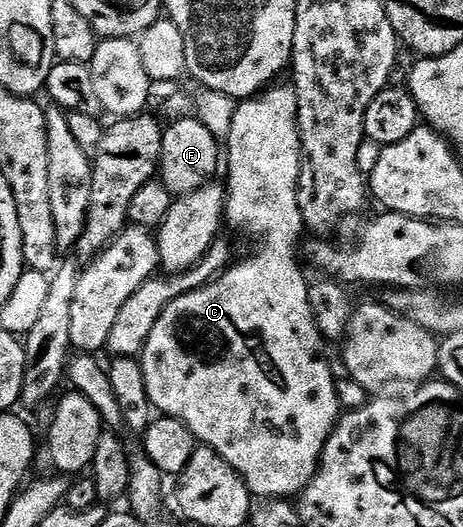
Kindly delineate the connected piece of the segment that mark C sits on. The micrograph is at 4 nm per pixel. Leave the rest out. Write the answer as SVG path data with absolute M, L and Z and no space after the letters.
M272 84L263 91L262 94L256 94L254 98L244 98L238 103L233 112L233 120L231 121L231 127L227 133L225 139L225 174L227 170L227 182L225 181L225 222L229 227L232 226L235 230L240 230L243 234L252 234L253 237L259 238L259 247L256 248L255 254L248 256L244 262L236 261L234 264L227 267L222 274L219 275L215 281L210 282L208 286L203 286L200 290L194 290L189 292L185 296L177 296L177 300L173 300L173 304L169 304L169 308L165 308L165 312L161 312L161 320L157 320L157 324L153 328L153 332L149 332L149 340L145 344L141 355L141 361L143 363L143 371L145 372L145 388L149 392L149 400L151 401L152 407L160 415L176 418L181 420L183 423L194 432L196 439L204 446L211 446L222 456L229 465L235 469L243 478L243 483L249 487L252 495L259 500L291 500L296 496L302 494L303 490L313 480L313 476L319 471L319 457L323 454L325 444L329 440L329 436L335 430L335 423L339 421L341 417L341 407L339 404L339 397L335 391L337 385L337 378L331 375L331 370L327 367L327 362L323 359L323 345L325 345L325 339L322 334L319 333L317 324L315 323L315 317L313 316L313 308L309 304L309 292L311 287L309 285L309 278L303 275L303 270L298 266L299 258L301 262L301 242L299 246L299 237L305 234L305 227L303 225L303 217L301 216L301 208L299 207L299 166L303 162L303 149L301 148L301 140L299 139L299 117L297 116L297 92L295 91L294 85L287 84L287 86L279 86L280 84Z

